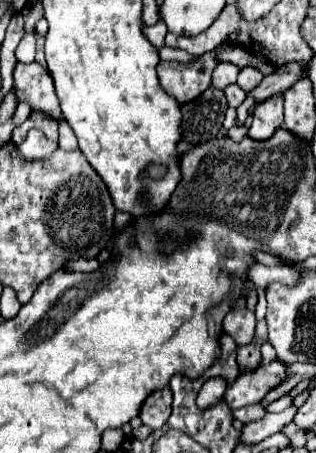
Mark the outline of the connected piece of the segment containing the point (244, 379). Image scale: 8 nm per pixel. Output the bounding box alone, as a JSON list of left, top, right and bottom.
[225,362,287,410]

